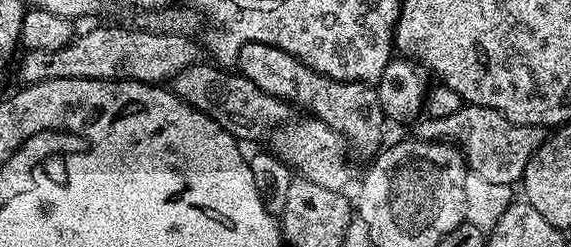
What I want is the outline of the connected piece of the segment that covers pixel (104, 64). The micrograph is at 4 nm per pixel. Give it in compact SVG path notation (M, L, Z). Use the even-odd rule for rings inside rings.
M97 26L86 34L78 33L72 42L55 52L46 50L25 50L20 55L21 82L42 82L56 78L103 78L118 82L147 82L150 84L168 83L183 68L194 65L198 61L199 46L193 43L192 37L183 34L163 34L156 30L142 28L142 30L128 30L125 26Z

